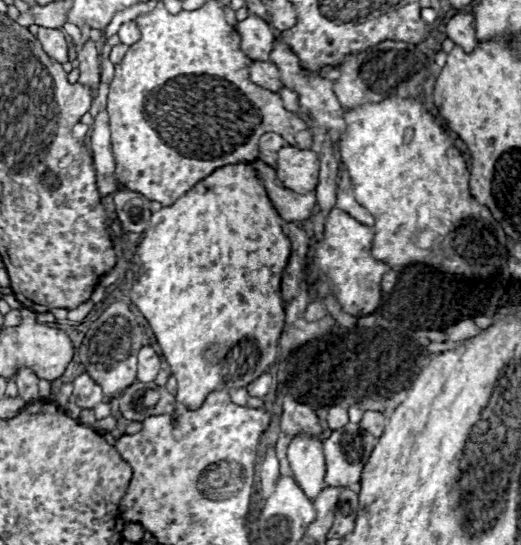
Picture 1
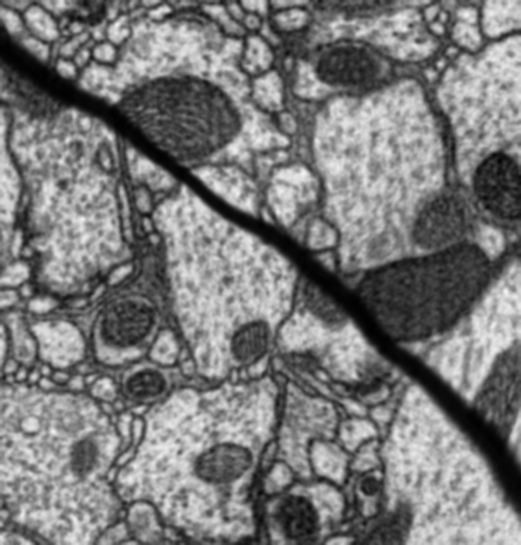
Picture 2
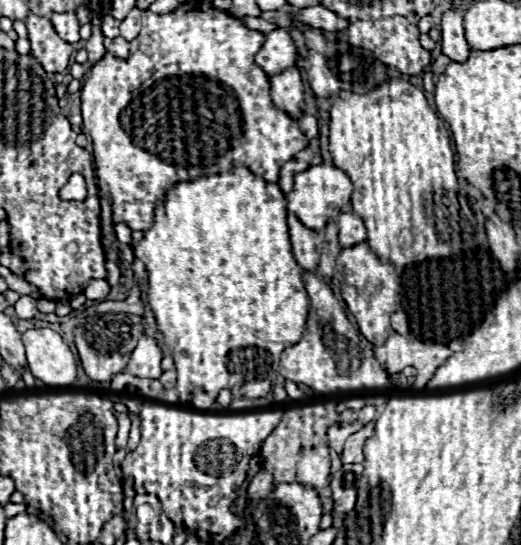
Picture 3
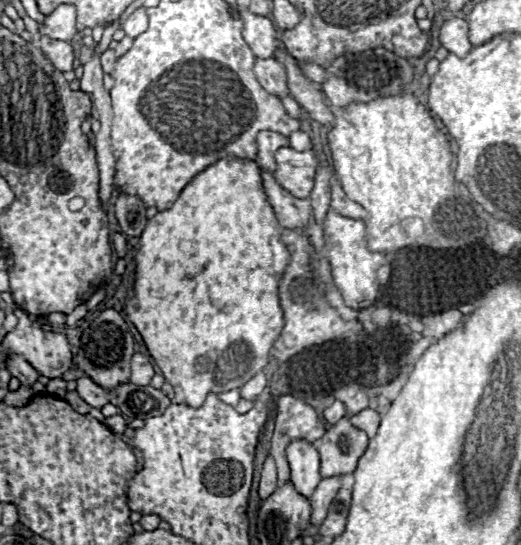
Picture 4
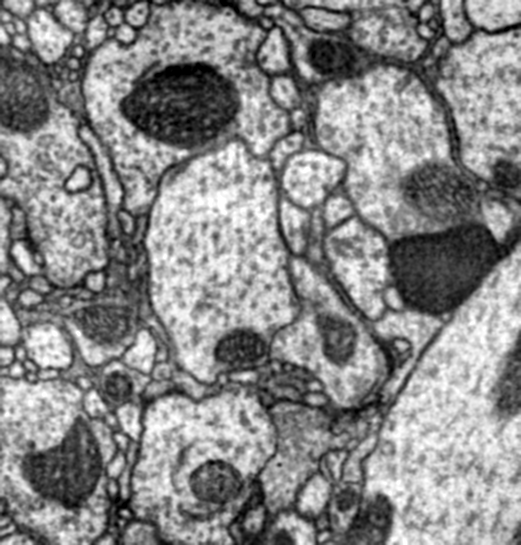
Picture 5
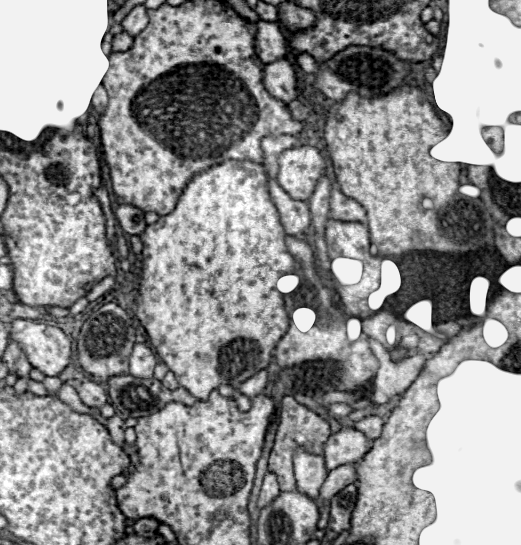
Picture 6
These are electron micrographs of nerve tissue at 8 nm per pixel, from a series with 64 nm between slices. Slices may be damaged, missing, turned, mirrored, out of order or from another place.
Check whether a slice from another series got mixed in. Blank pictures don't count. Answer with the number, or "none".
none

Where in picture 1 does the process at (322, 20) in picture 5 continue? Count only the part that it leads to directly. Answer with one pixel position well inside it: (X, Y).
(283, 15)

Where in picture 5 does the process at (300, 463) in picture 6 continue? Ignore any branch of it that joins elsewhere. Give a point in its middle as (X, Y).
(313, 499)

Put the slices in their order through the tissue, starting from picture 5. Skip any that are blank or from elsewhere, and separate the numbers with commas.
5, 3, 2, 6, 4, 1

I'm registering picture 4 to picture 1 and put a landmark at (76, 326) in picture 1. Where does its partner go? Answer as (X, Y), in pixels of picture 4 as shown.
(71, 332)

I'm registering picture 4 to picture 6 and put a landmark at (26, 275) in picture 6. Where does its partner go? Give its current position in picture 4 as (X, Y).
(27, 280)

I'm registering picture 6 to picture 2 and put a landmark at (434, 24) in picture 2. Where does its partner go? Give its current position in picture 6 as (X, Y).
(429, 23)

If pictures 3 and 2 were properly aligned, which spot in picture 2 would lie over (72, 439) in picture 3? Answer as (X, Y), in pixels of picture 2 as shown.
(69, 454)

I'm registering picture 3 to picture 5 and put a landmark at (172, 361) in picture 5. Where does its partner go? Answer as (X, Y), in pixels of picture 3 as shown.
(178, 364)

